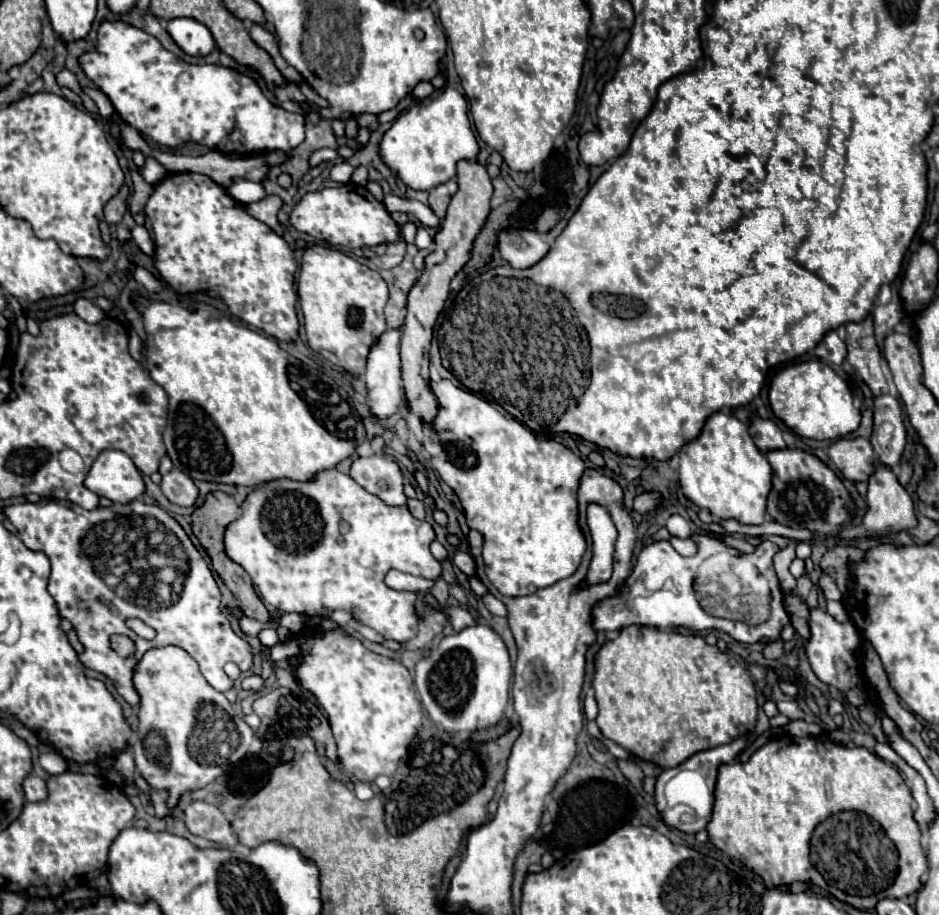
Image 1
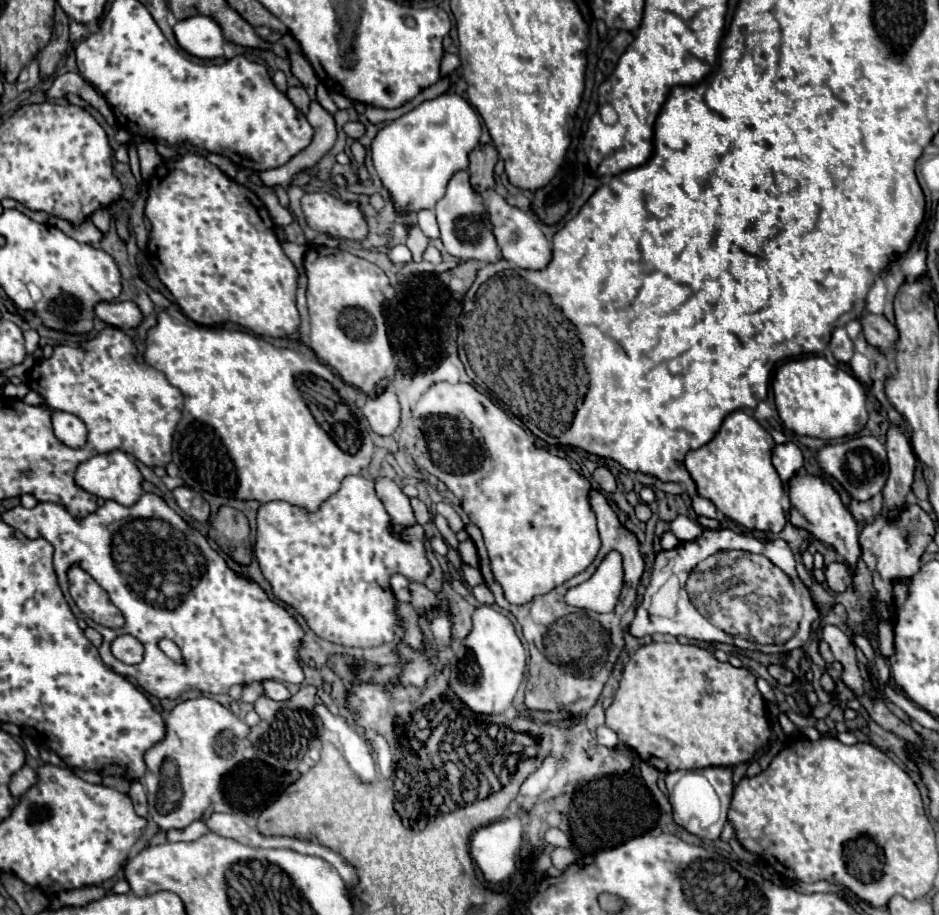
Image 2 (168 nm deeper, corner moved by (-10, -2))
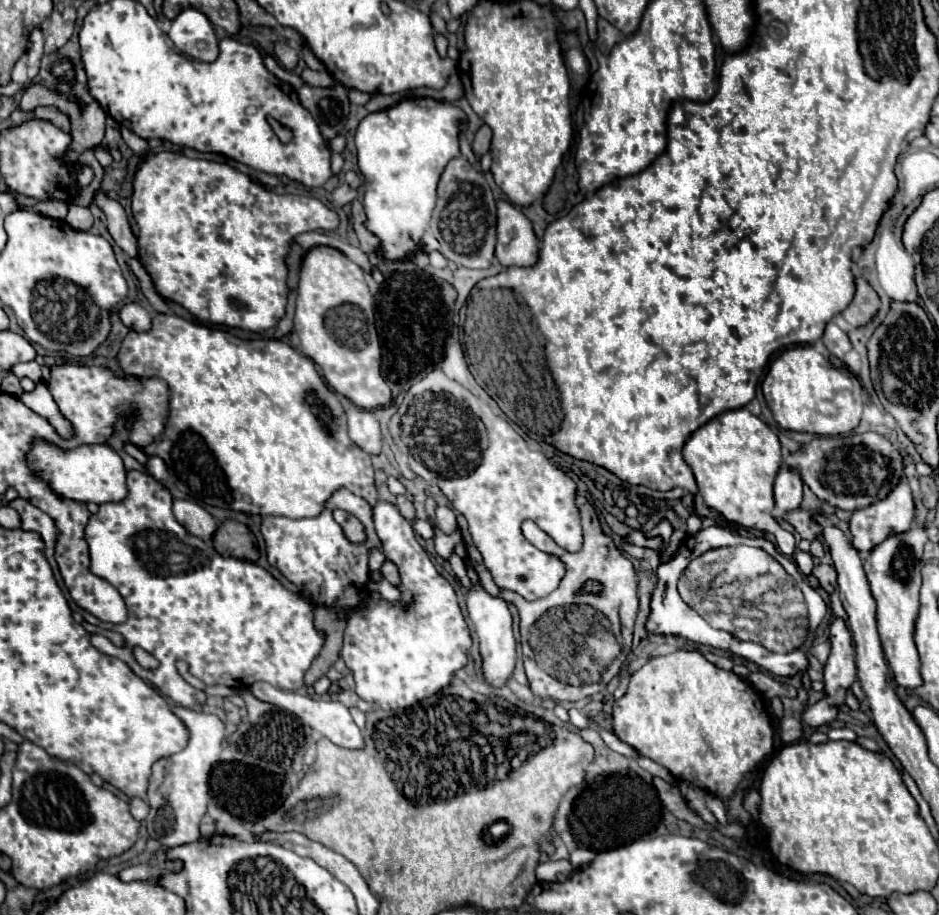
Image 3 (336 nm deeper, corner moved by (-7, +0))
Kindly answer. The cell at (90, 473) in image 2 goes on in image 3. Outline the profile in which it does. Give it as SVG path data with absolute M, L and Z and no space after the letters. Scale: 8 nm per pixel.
M39 438L31 442L31 448L27 452L27 466L29 470L39 476L43 482L49 484L49 488L75 502L121 502L127 496L125 486L125 466L121 456L107 444L85 444L73 450L61 450L55 448L55 444Z

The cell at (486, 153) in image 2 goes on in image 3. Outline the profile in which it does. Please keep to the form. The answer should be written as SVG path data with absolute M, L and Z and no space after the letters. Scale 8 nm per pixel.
M481 124L481 128L475 132L475 138L473 138L473 152L481 156L489 152L489 146L491 146L491 128L487 124Z

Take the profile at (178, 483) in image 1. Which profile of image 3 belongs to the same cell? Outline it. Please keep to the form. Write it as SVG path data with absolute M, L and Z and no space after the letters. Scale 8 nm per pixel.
M175 500L173 502L173 512L177 522L189 530L189 534L201 538L201 540L211 540L215 530L217 530L217 520L199 504L189 502L189 500Z

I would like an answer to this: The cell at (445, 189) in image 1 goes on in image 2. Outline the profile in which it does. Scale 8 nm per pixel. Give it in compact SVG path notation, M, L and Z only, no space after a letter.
M460 170L450 178L444 198L438 200L438 204L436 204L436 218L438 218L438 226L442 232L444 248L452 256L456 256L460 260L476 258L480 262L494 262L496 260L498 246L496 246L494 234L492 234L492 226L486 216L482 196L472 190L466 170Z

